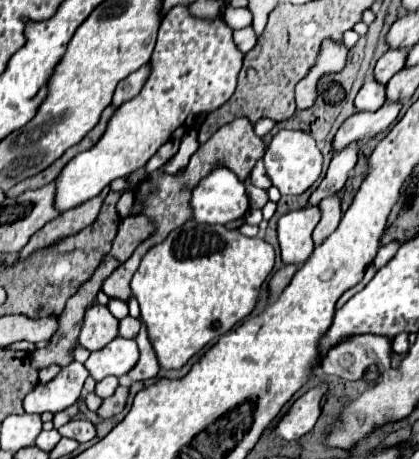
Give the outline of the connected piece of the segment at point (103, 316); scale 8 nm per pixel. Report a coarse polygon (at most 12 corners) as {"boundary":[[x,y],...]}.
{"boundary":[[95,303],[85,313],[79,343],[87,351],[107,347],[119,321]]}

